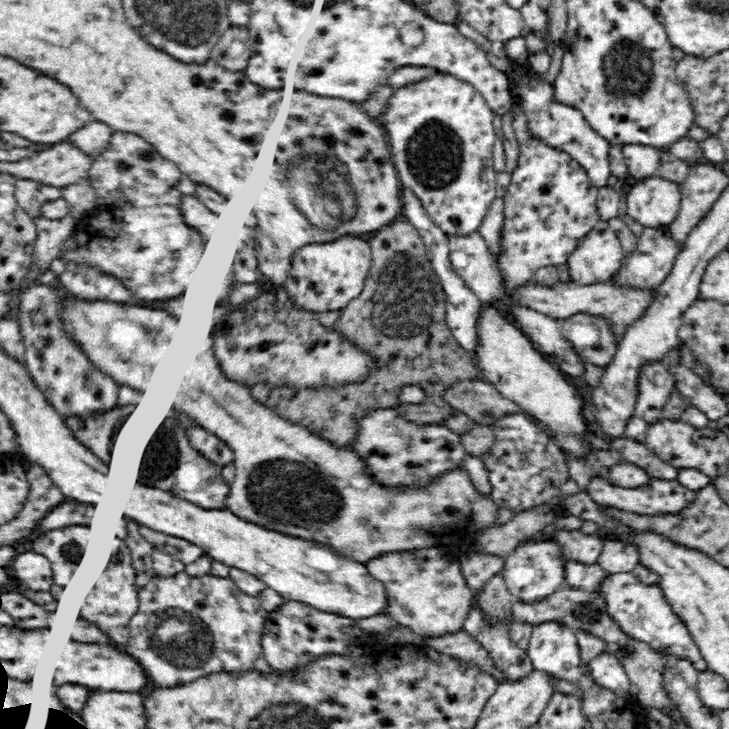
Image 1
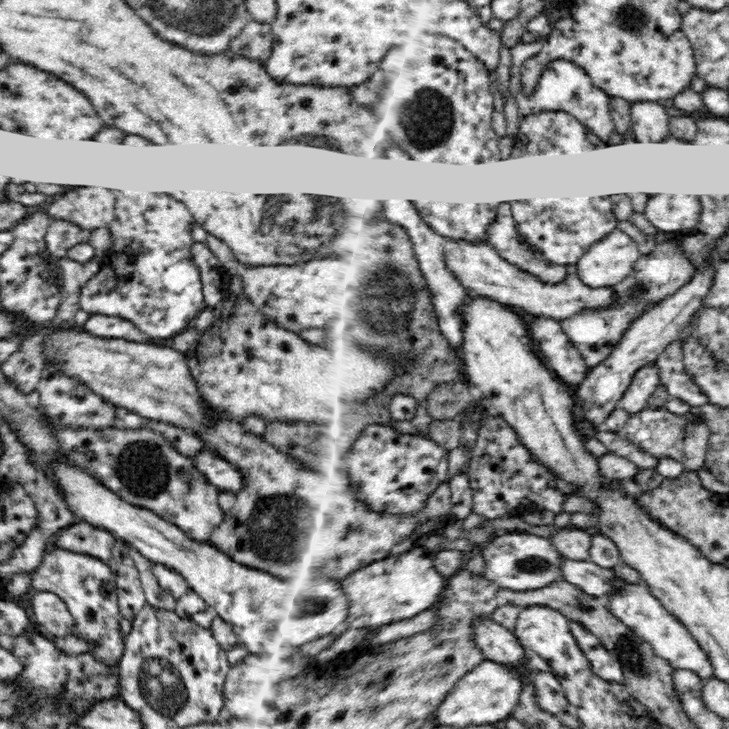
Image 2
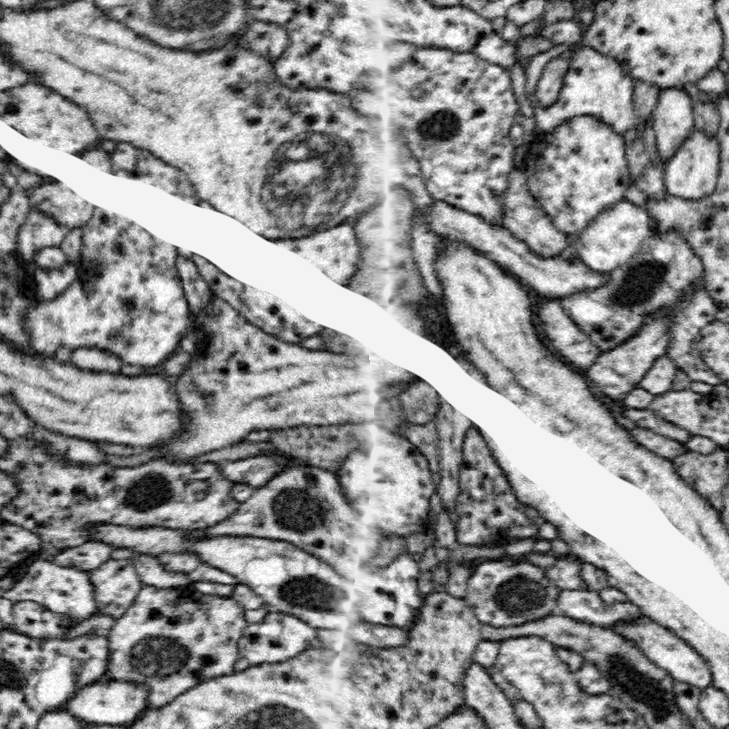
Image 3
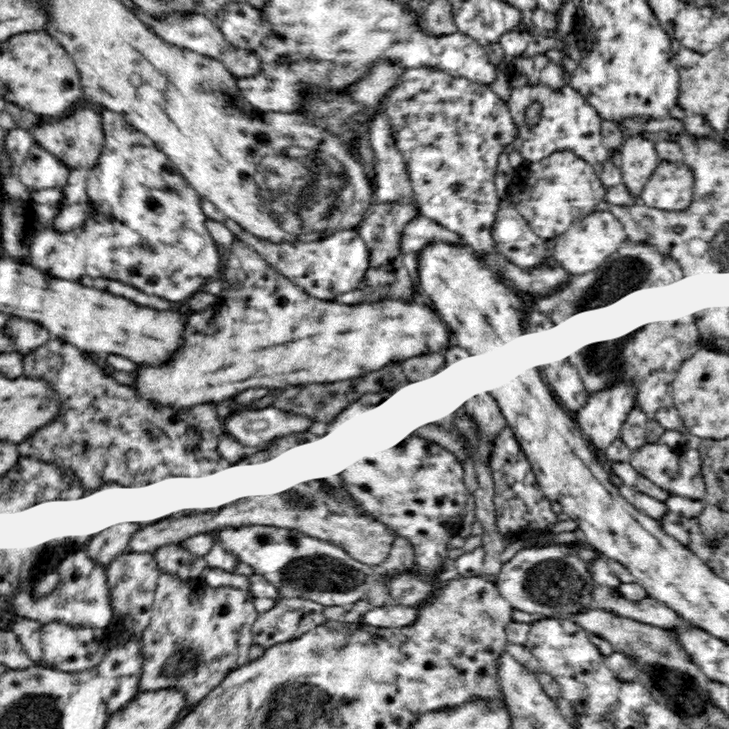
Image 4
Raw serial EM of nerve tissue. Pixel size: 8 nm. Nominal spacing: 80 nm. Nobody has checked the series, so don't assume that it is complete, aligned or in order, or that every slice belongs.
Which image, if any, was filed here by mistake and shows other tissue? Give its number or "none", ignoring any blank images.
none

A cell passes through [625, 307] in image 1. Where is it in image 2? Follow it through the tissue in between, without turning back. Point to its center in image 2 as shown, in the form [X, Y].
[477, 263]

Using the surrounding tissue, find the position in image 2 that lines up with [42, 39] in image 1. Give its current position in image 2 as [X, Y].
[49, 40]

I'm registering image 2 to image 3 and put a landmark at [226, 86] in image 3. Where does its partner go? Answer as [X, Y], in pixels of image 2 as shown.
[224, 88]

